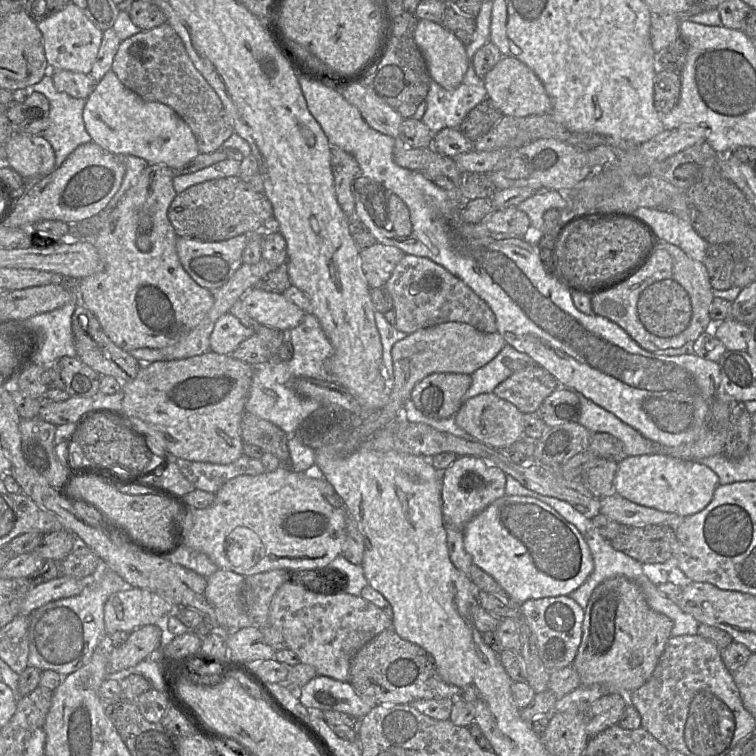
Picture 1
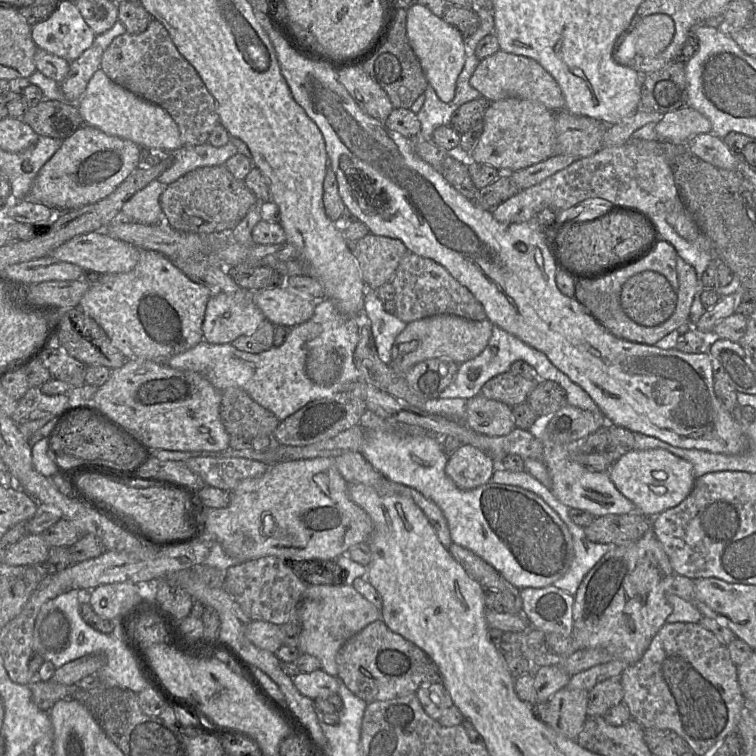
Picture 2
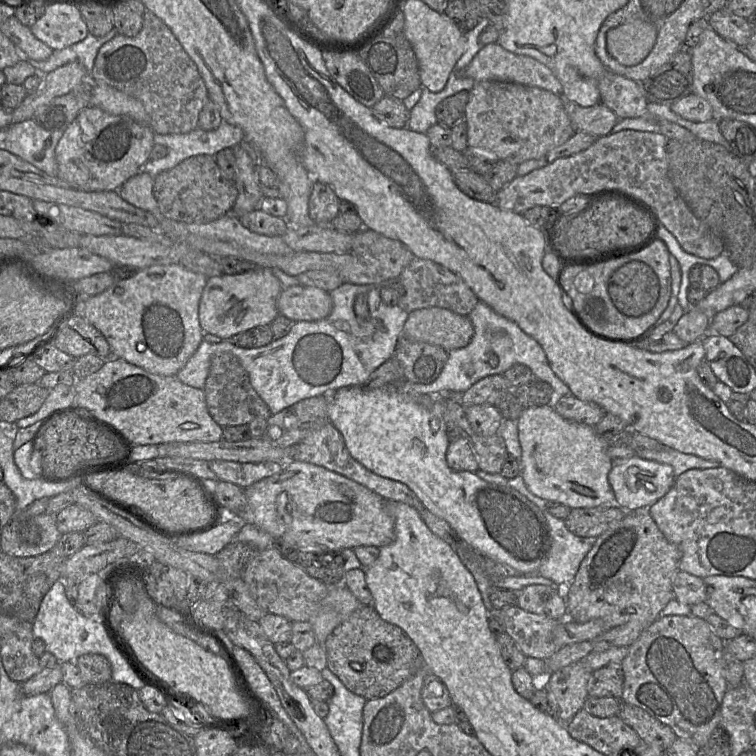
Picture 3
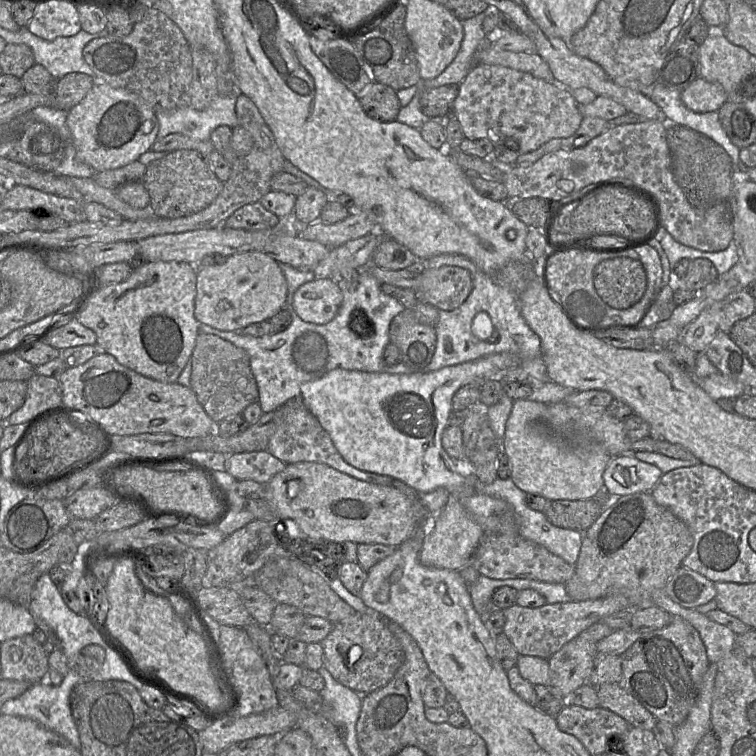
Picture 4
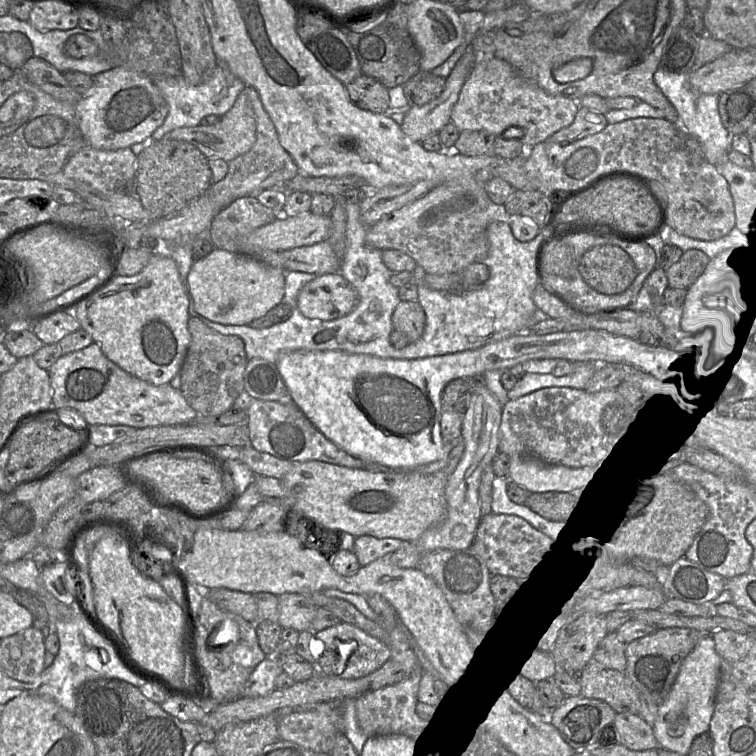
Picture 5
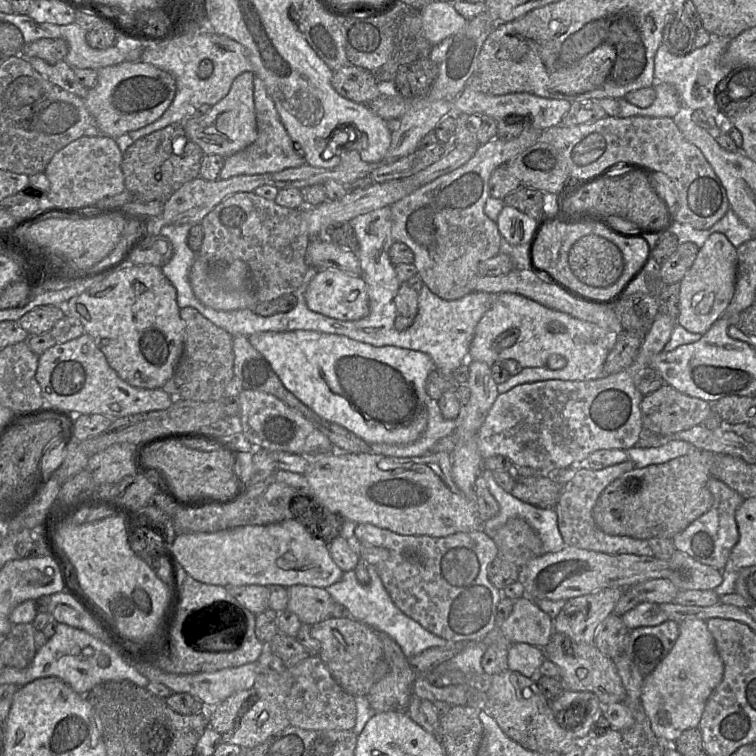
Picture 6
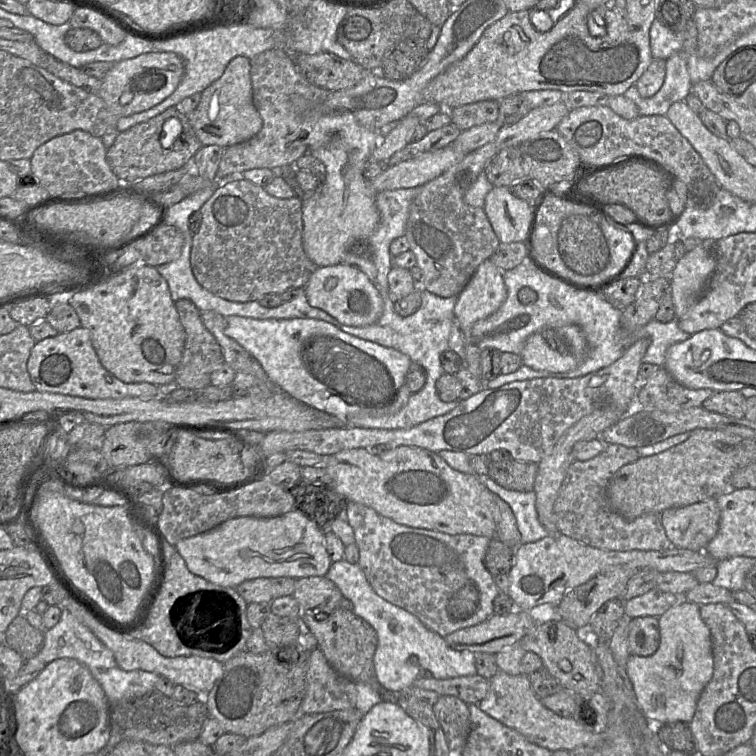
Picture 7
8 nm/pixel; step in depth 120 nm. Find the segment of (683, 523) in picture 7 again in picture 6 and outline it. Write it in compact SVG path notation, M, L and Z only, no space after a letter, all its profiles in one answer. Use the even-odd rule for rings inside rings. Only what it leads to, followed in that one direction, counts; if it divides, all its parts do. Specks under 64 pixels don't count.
M710 477L707 488L713 496L712 507L693 521L685 530L673 537L676 550L686 553L691 558L722 571L729 559L731 550L739 539L735 512L744 498L728 487L724 482Z

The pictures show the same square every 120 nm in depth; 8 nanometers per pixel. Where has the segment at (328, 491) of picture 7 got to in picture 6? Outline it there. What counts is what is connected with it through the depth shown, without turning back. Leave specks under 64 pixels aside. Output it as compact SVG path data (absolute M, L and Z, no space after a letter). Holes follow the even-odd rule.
M310 487L309 492L296 492L293 489L289 509L294 520L298 521L311 536L323 540L327 545L341 535L344 519L322 506L311 494Z

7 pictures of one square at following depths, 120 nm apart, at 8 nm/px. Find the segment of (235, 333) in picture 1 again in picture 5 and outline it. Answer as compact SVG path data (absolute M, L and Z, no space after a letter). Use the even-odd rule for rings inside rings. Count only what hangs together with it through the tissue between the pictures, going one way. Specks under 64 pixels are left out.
M215 248L207 256L195 259L187 276L187 290L199 314L225 325L243 325L265 315L282 302L285 293L285 270L262 263L254 257Z

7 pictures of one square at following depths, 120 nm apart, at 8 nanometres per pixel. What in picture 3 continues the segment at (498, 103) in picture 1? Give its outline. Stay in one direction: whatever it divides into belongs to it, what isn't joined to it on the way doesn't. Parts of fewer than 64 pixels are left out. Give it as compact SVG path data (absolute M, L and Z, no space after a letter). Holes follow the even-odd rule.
M498 43L484 45L478 51L465 69L465 77L472 78L476 82L485 80L512 82L537 87L550 91L555 95L563 96L563 88L560 81L547 66L530 56L517 55L507 51Z

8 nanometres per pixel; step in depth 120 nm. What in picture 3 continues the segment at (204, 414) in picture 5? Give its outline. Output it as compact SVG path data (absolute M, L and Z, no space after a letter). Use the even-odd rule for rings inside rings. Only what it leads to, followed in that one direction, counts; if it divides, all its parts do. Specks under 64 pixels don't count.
M220 353L212 357L203 391L209 414L221 427L248 425L255 418L267 420L272 415L267 404L253 389L246 370L231 353Z

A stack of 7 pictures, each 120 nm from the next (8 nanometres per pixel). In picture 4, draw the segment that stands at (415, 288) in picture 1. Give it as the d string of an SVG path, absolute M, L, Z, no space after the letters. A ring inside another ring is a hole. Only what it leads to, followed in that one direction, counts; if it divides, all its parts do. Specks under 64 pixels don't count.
M458 266L424 269L416 291L419 302L451 311L462 305L473 289L471 273Z

